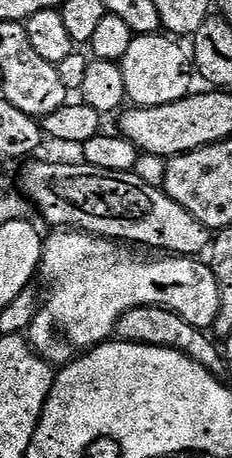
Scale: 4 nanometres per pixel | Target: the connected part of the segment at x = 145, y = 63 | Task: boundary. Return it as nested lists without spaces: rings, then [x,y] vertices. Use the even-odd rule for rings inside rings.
[[[138,35],[131,39],[128,43],[128,51],[124,51],[120,62],[122,87],[126,92],[126,101],[131,106],[143,109],[181,101],[191,92],[192,61],[187,50],[185,53],[174,42],[177,40],[171,39],[169,36],[152,36]]]

